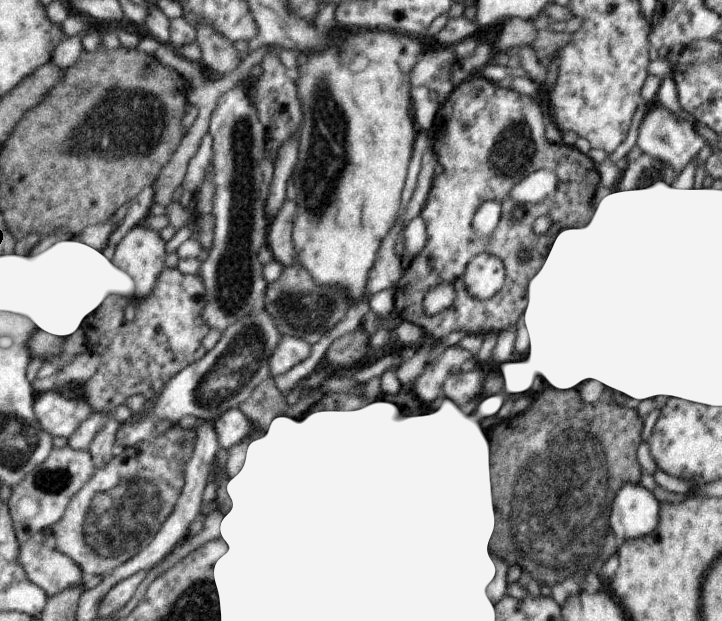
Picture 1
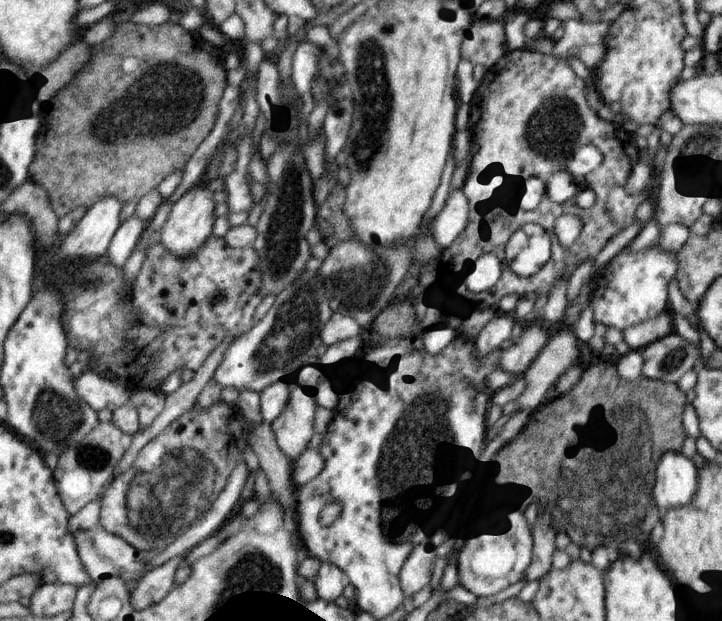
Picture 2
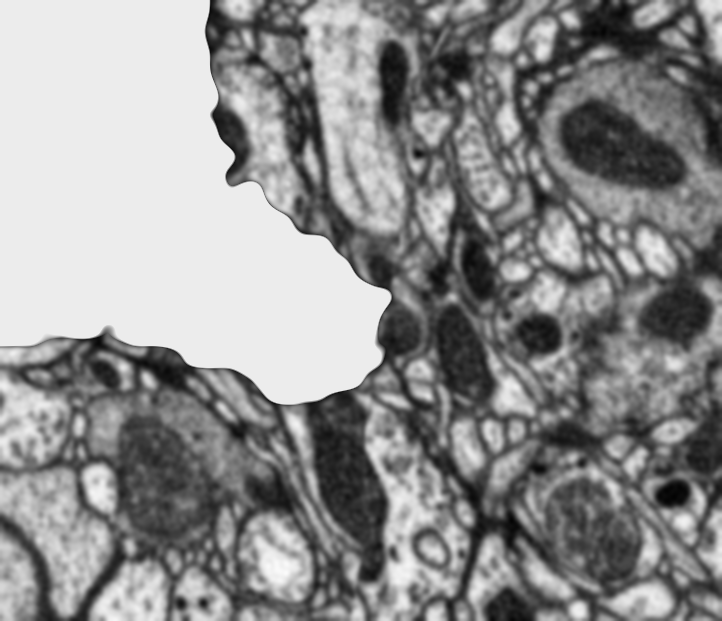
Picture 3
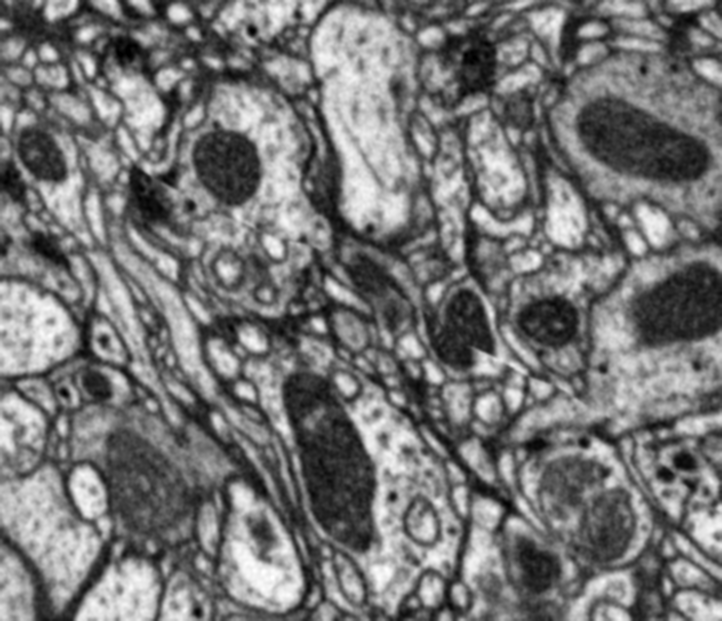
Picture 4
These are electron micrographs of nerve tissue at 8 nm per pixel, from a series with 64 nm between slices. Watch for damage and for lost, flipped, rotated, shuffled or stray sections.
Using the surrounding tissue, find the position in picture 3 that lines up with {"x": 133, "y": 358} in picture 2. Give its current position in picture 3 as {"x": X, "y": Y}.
{"x": 630, "y": 396}

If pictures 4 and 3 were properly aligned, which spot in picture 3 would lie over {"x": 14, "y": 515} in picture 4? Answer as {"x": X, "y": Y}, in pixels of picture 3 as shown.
{"x": 28, "y": 506}

